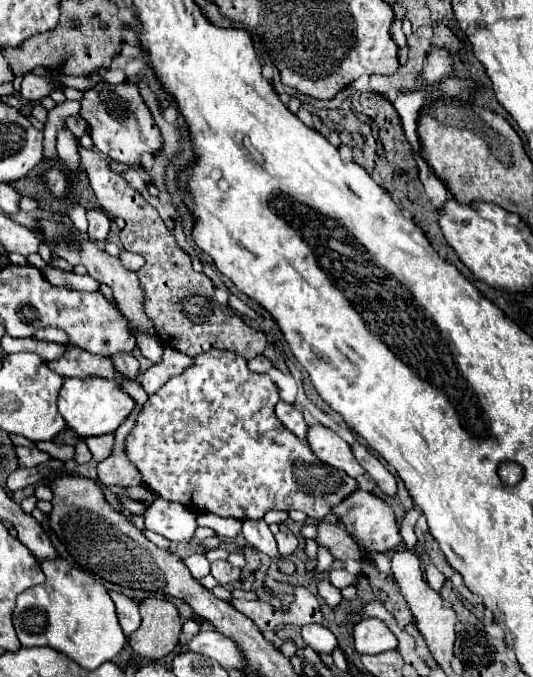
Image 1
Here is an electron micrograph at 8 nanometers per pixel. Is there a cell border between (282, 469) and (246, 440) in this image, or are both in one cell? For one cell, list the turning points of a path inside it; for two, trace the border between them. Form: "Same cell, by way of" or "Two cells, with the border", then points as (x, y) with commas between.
Same cell, by way of (258, 461)

